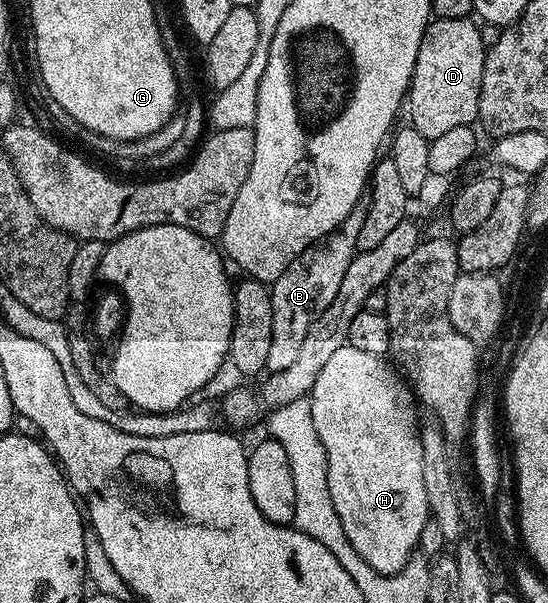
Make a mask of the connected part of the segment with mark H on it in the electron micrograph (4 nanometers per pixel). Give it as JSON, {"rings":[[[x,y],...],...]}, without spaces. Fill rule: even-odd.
{"rings":[[[348,344],[336,348],[335,354],[328,359],[328,364],[324,364],[320,376],[316,376],[316,384],[310,390],[308,397],[312,404],[312,424],[316,424],[316,436],[320,436],[320,444],[324,444],[324,452],[326,453],[328,492],[332,496],[336,516],[340,516],[344,536],[348,536],[352,548],[376,573],[395,575],[416,554],[419,549],[420,534],[431,517],[428,508],[428,492],[424,492],[424,452],[422,451],[422,432],[420,417],[418,418],[419,407],[416,405],[416,395],[408,385],[407,379],[389,361],[387,361],[388,363],[386,361],[387,359],[383,356],[371,356],[369,352],[360,352],[360,348],[352,348]]]}

